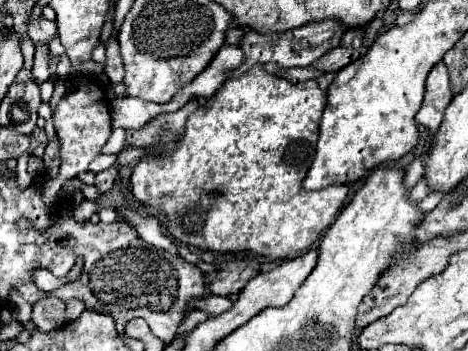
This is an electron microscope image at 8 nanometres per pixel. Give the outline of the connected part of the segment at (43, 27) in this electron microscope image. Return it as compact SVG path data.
M45 18L29 20L29 38L33 44L49 44L57 36L57 24Z

